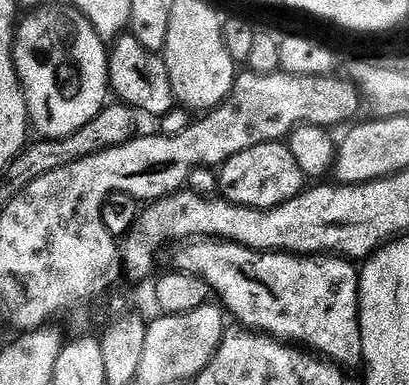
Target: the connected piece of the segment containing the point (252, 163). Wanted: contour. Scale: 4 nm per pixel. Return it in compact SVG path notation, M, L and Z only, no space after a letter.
M284 142L260 143L235 157L231 157L219 168L221 174L220 194L235 205L271 209L291 201L306 190L307 177L299 169L299 161L289 152Z

